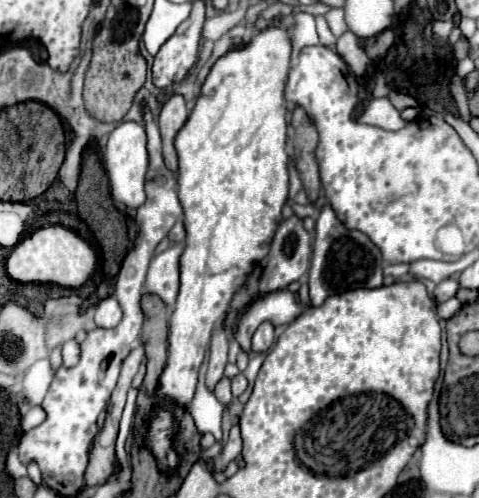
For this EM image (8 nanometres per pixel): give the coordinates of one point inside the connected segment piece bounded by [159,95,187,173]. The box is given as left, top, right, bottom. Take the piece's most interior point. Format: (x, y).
(173, 114)

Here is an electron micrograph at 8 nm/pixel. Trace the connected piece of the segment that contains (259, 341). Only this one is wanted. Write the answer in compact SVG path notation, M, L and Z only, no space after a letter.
M263 321L263 323L257 327L255 335L253 335L253 351L255 351L255 353L267 351L267 349L273 345L273 341L275 341L275 327L273 327L273 323Z

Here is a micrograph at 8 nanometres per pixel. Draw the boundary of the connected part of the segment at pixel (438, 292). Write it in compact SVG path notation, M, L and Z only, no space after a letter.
M453 277L443 279L441 283L437 283L437 287L435 287L435 291L433 291L435 301L437 301L437 303L443 303L443 301L451 299L451 297L457 293L457 289L459 289L459 285L455 283L455 279L453 279Z

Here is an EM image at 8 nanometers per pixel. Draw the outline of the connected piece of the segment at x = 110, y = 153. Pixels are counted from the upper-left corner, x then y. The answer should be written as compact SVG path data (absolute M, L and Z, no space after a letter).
M121 121L109 135L105 147L105 169L109 175L111 195L127 207L137 209L145 203L145 173L147 173L147 149L145 149L145 129L135 121Z

